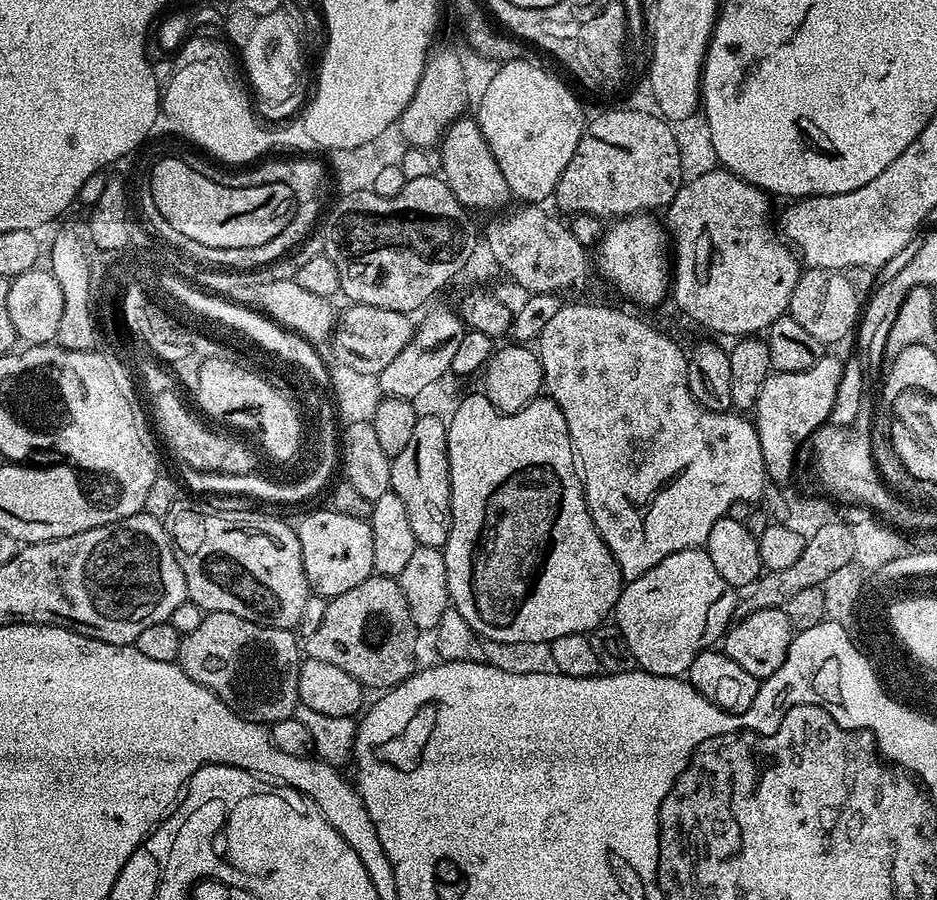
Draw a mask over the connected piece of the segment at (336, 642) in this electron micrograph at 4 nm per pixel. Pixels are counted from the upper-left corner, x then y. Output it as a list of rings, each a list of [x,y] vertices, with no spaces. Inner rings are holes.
[[[373,574],[366,578],[366,582],[362,582],[362,586],[354,586],[354,590],[346,590],[346,594],[338,594],[328,600],[322,623],[312,636],[307,637],[306,652],[313,660],[330,662],[341,670],[346,670],[346,674],[364,685],[365,689],[387,690],[404,683],[417,671],[417,643],[418,629],[410,618],[410,606],[406,606],[406,597],[400,589],[399,579]]]

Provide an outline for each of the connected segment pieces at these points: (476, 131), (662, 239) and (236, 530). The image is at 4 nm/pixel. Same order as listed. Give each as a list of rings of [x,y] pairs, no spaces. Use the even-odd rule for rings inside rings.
[[[456,119],[445,130],[443,139],[438,144],[438,168],[442,179],[450,186],[454,198],[458,198],[458,202],[465,208],[477,208],[480,212],[496,214],[509,207],[510,193],[506,186],[506,178],[502,178],[502,170],[498,170],[498,162],[494,162],[494,154],[475,119],[466,119]]]
[[[652,214],[626,216],[609,223],[594,248],[594,268],[622,295],[644,308],[660,304],[670,292],[670,256],[666,228]],[[665,252],[665,253],[664,253]]]
[[[178,502],[163,517],[164,528],[172,538],[172,549],[186,578],[188,599],[193,600],[204,613],[238,614],[246,622],[267,628],[295,629],[302,618],[306,598],[310,595],[308,579],[302,562],[302,546],[295,527],[276,516],[264,512],[199,512],[192,504]]]

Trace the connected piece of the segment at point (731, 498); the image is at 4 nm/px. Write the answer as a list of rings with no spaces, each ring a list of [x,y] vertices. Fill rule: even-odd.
[[[565,303],[542,326],[538,341],[538,355],[544,371],[544,388],[547,395],[556,403],[558,410],[562,410],[562,418],[566,418],[566,426],[570,430],[572,451],[576,454],[578,467],[584,481],[584,501],[592,515],[594,526],[606,542],[614,562],[620,567],[620,575],[625,581],[638,578],[646,574],[646,570],[654,570],[662,558],[674,554],[678,550],[699,548],[702,544],[702,530],[714,526],[716,520],[728,515],[730,506],[734,502],[756,502],[763,497],[764,486],[768,480],[768,471],[762,458],[762,446],[758,442],[755,423],[748,420],[747,415],[737,414],[735,411],[712,412],[703,408],[694,398],[688,385],[688,356],[664,332],[659,332],[652,324],[631,316],[628,312],[619,312],[616,308],[607,308],[604,304],[568,304]]]

